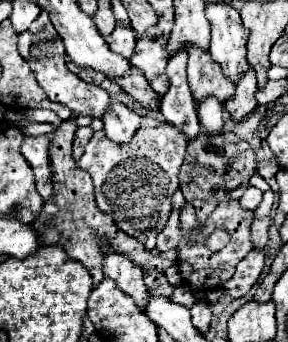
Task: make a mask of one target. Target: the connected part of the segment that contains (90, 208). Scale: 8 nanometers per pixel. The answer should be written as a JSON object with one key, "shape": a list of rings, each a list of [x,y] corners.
{"shape":[[[71,116],[69,122],[63,122],[51,136],[51,146],[49,146],[49,162],[51,162],[51,182],[53,182],[53,196],[45,202],[41,214],[33,220],[33,230],[39,236],[41,244],[59,244],[65,248],[65,252],[69,254],[69,258],[79,260],[93,276],[93,284],[97,286],[103,280],[103,240],[105,244],[117,252],[117,254],[125,254],[127,258],[131,258],[139,268],[143,270],[157,270],[163,272],[169,266],[177,264],[177,250],[169,250],[163,254],[155,254],[155,252],[147,252],[141,242],[137,242],[135,238],[127,236],[125,232],[117,230],[115,222],[107,216],[101,214],[95,206],[95,196],[93,196],[93,182],[89,178],[87,172],[79,170],[73,156],[71,156],[71,144],[73,144],[73,136],[75,136],[75,116]]]}

